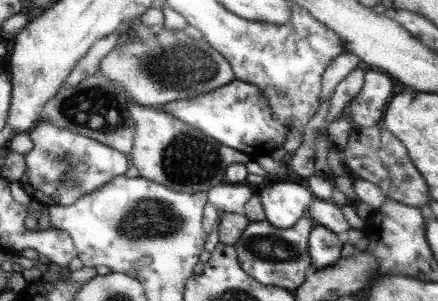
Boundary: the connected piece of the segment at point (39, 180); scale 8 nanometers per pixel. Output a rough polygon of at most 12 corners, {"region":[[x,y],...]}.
{"region":[[50,122],[27,134],[17,182],[68,206],[128,170],[128,156]]}

